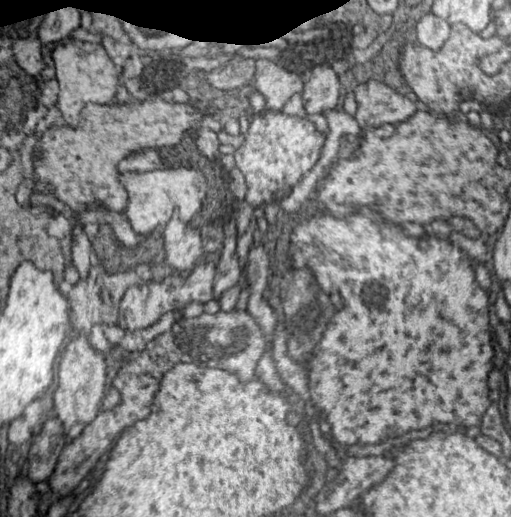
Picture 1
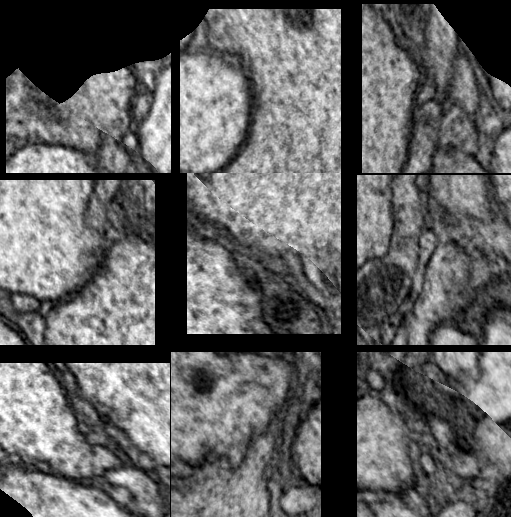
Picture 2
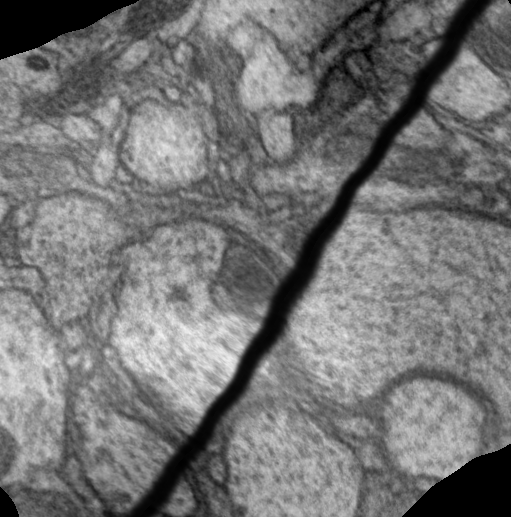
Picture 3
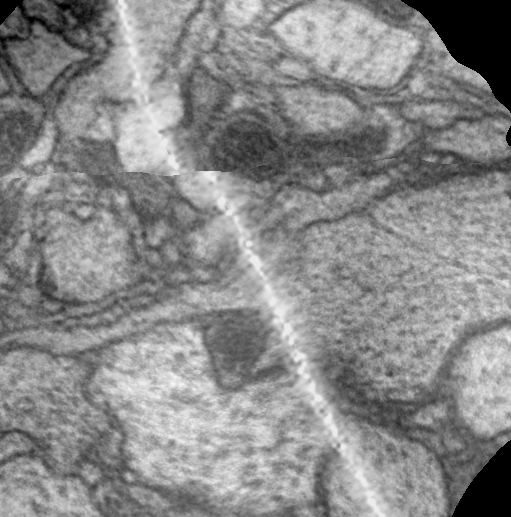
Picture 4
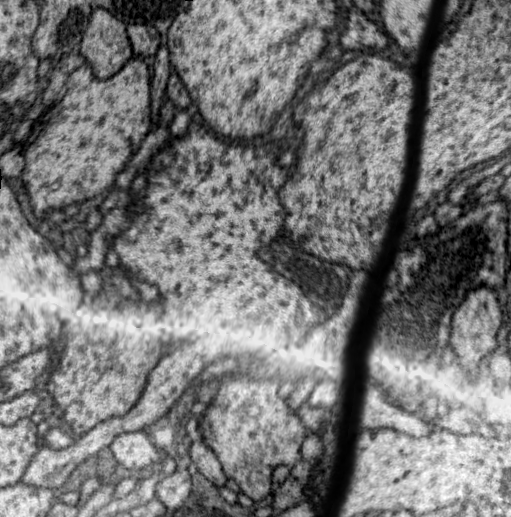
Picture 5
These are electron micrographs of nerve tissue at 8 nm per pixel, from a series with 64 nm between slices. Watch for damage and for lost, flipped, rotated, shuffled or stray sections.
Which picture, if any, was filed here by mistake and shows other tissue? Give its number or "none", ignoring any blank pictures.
none

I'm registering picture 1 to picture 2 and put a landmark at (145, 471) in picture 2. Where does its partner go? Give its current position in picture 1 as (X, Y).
(493, 272)

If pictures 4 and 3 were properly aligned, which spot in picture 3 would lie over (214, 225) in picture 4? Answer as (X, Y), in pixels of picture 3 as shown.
(274, 170)

